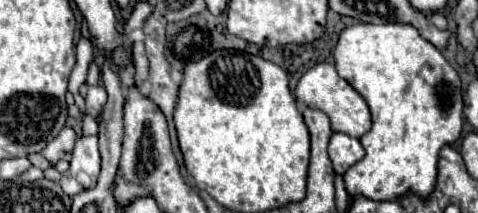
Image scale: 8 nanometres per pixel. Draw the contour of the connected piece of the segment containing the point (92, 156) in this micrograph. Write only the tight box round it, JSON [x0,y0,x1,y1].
[71,135,99,183]

